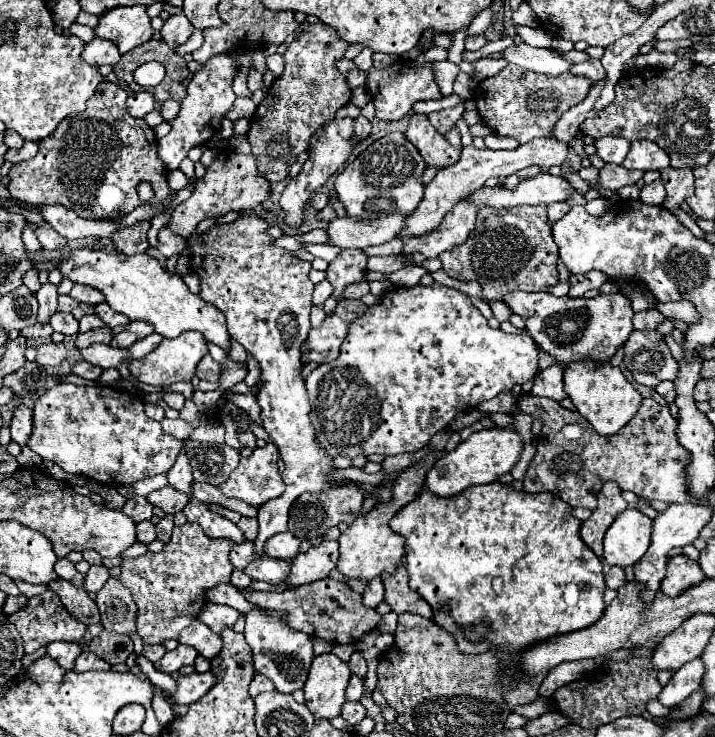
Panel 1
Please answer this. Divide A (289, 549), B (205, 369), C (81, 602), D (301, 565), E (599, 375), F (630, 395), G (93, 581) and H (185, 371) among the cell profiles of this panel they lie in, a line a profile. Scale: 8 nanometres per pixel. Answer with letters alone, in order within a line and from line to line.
A
B
C
D
E F
G
H

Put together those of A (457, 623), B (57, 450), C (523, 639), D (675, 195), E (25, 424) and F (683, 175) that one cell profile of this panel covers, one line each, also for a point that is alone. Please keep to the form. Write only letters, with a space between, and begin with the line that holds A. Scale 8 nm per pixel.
A C
B
D F
E

